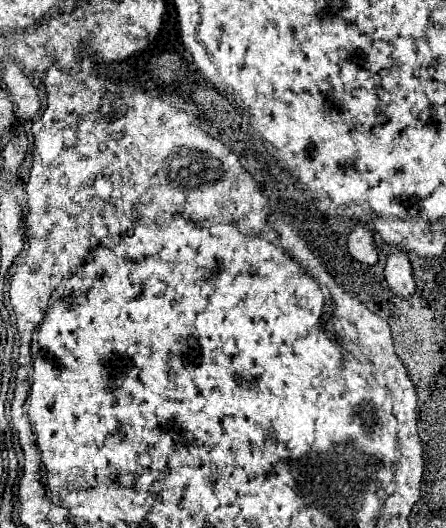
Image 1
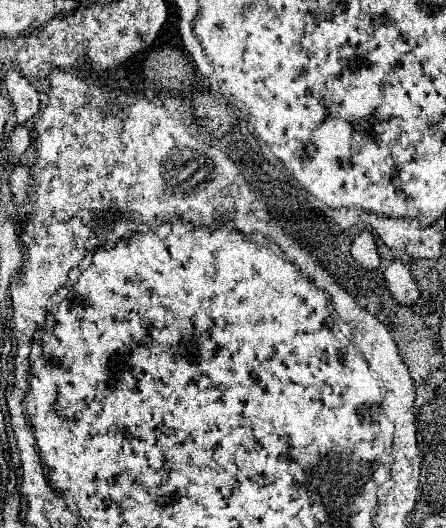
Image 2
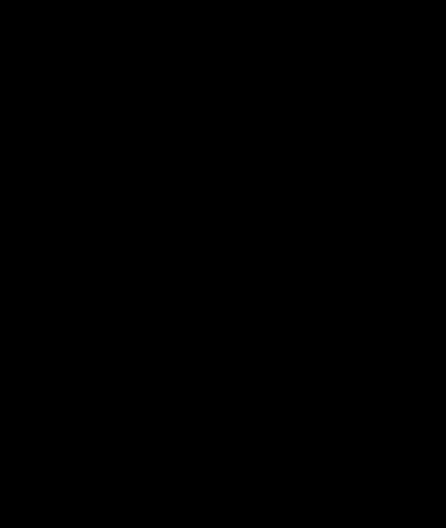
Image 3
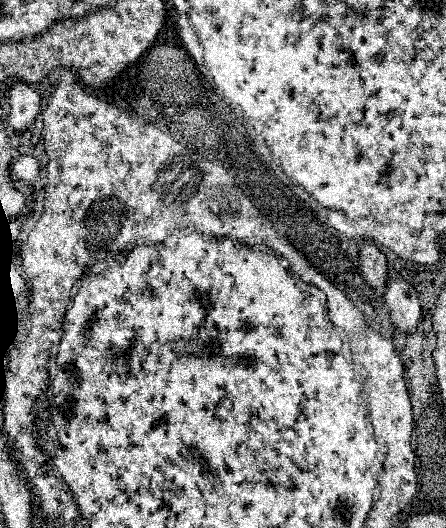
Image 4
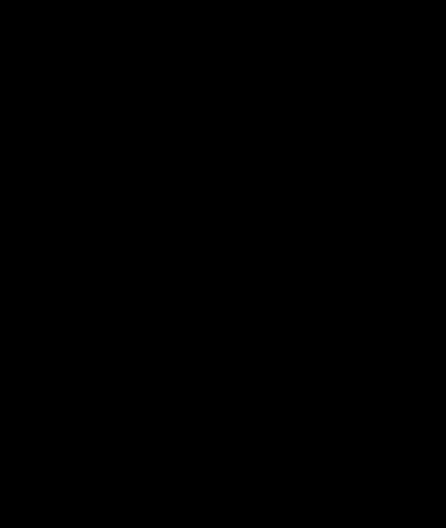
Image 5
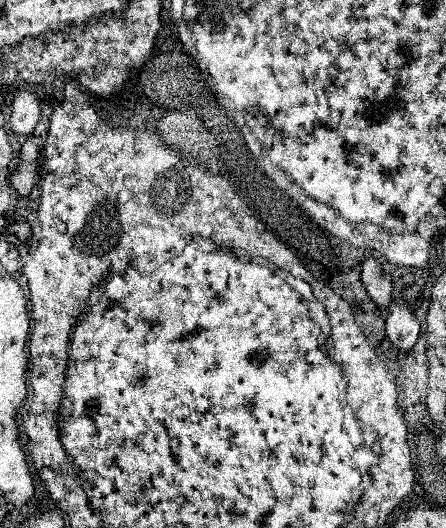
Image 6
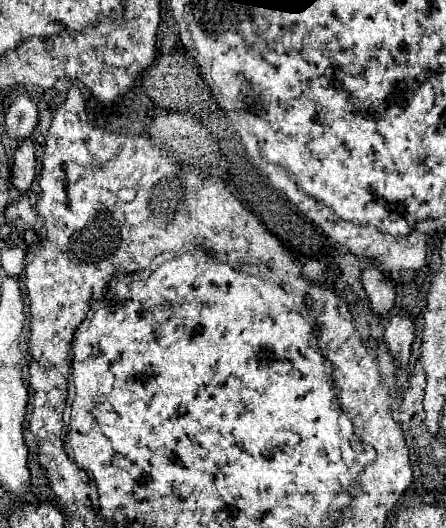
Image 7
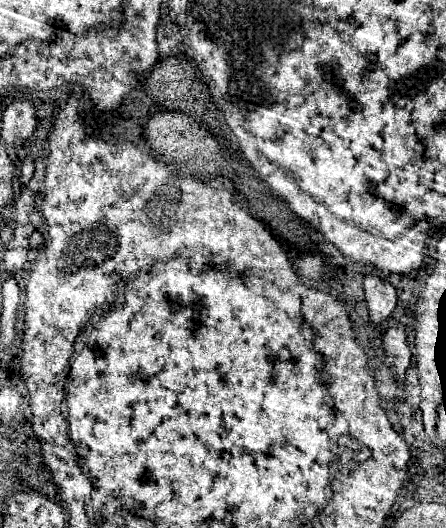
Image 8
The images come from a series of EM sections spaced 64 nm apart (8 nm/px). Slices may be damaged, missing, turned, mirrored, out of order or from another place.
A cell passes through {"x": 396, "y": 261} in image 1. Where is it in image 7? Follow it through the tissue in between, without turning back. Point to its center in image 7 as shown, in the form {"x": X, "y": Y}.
{"x": 399, "y": 336}

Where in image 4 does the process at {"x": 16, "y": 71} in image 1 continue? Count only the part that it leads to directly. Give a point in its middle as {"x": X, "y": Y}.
{"x": 25, "y": 103}

